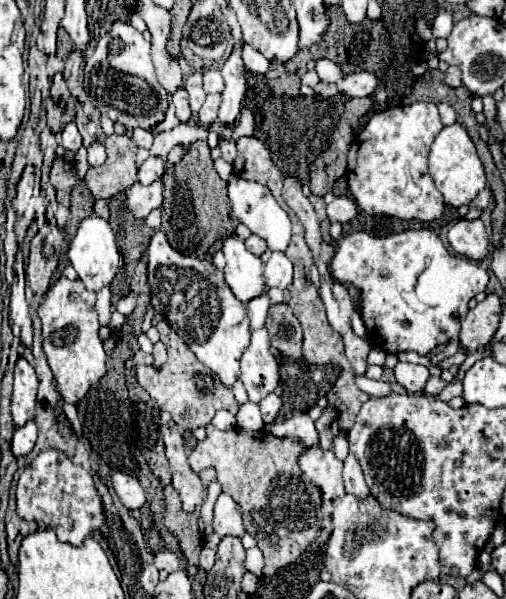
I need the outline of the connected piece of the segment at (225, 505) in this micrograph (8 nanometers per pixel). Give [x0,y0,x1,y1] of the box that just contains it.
[214,494,244,536]

